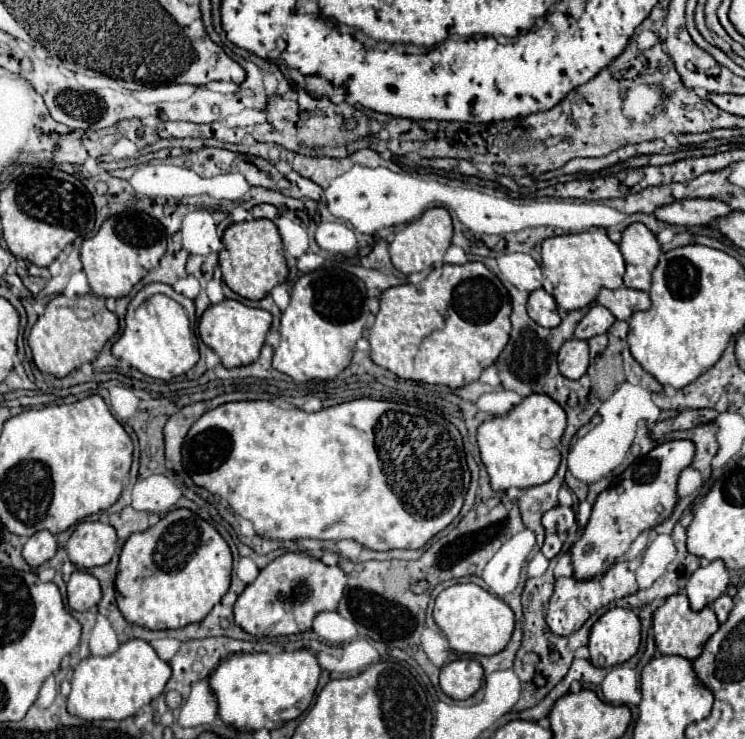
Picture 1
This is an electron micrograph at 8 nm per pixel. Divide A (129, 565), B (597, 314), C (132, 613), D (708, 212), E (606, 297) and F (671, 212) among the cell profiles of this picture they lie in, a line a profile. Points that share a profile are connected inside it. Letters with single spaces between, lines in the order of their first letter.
A C
B
D F
E

